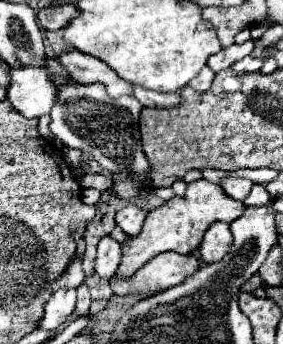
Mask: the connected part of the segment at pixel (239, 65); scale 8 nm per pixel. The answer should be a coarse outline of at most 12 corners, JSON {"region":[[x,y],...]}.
{"region":[[245,57],[231,65],[237,73],[247,73],[247,71],[257,71],[263,65],[261,57]]}

